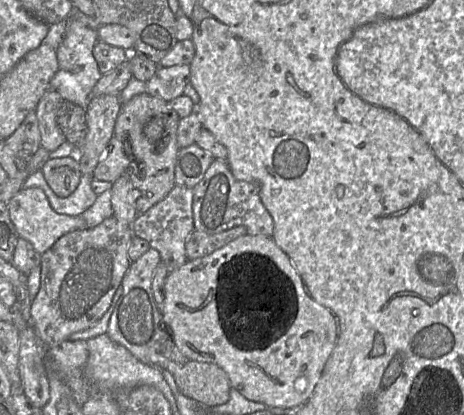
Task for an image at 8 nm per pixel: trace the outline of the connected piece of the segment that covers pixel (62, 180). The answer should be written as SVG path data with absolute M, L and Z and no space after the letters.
M77 156L50 158L42 171L51 189L61 198L76 190L83 174Z

